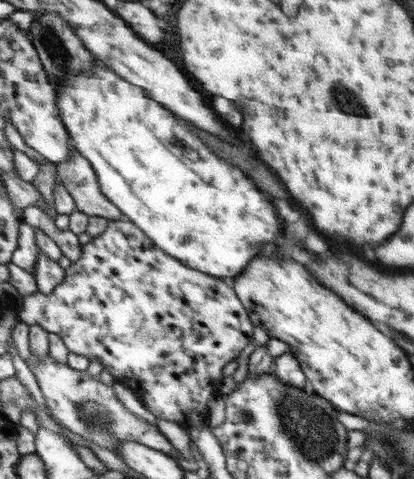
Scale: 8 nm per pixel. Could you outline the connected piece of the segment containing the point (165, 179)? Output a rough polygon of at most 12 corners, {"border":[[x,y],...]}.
{"border":[[100,58],[57,95],[103,192],[233,281],[281,232],[241,168]]}

